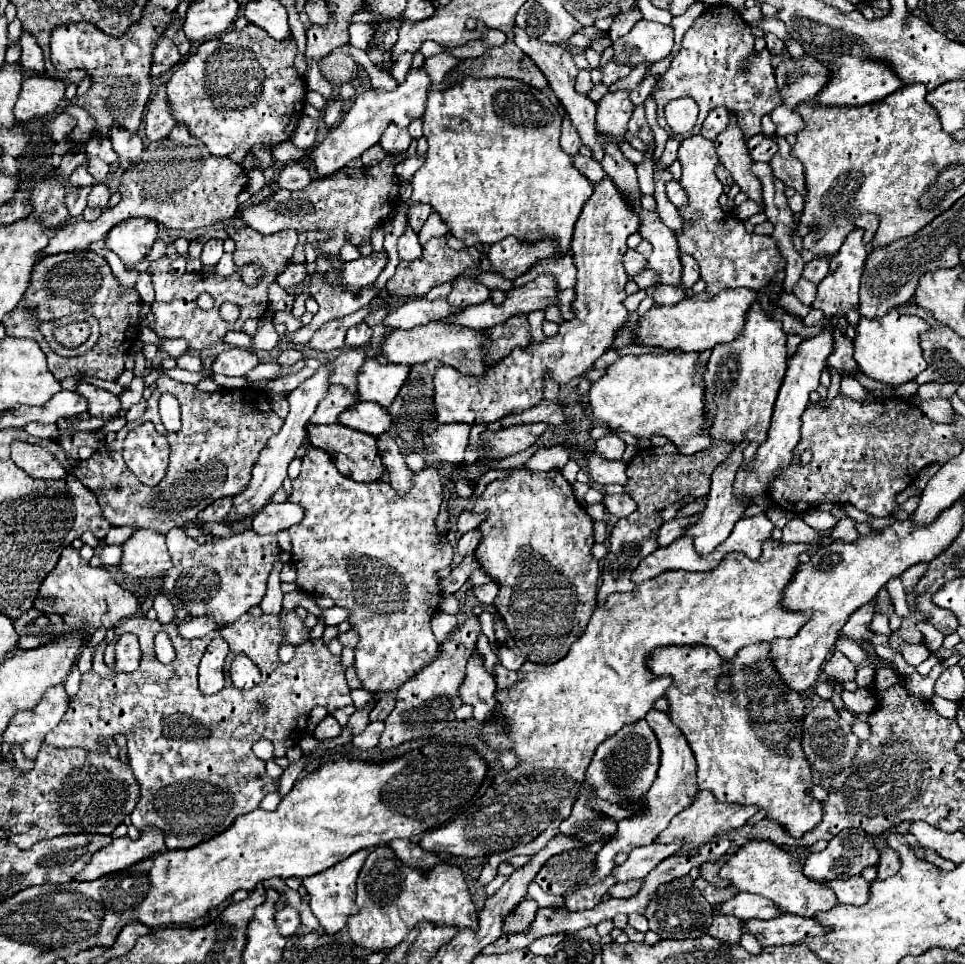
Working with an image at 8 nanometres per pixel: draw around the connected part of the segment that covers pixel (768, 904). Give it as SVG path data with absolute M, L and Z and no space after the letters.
M739 892L731 900L723 902L717 906L719 912L723 914L735 914L741 920L751 920L751 918L777 918L783 914L771 900L759 896L759 894L749 894L749 892Z

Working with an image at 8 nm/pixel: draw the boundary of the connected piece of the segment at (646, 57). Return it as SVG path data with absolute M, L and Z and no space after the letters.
M641 20L629 34L619 38L613 48L613 60L629 66L637 66L639 62L657 62L673 50L673 28Z

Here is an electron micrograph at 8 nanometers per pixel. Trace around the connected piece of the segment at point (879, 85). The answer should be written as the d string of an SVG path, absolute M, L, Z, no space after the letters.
M841 56L831 66L831 82L825 86L823 92L817 94L815 102L827 106L863 106L869 102L877 102L891 92L899 90L903 82L895 76L895 72L885 66L881 60L873 58L857 58L857 56Z

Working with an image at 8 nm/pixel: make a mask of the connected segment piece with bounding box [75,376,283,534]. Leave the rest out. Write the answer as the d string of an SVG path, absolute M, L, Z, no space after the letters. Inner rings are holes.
M159 376L155 384L157 384L157 388L153 390L151 398L147 400L147 410L145 410L145 417L142 419L151 420L154 424L159 419L159 432L163 432L167 436L167 440L171 442L171 462L169 462L167 476L161 480L161 484L153 486L153 488L145 486L143 482L139 482L133 476L133 472L127 468L127 464L123 460L123 440L129 434L129 430L133 426L137 426L137 422L127 422L127 426L121 432L117 432L115 442L101 442L99 448L95 450L95 454L89 460L83 460L75 474L97 496L99 506L103 510L103 516L111 522L111 526L151 528L151 530L157 530L161 534L167 534L171 528L177 528L177 526L183 528L189 522L193 522L197 518L197 514L201 510L205 510L205 506L209 506L211 502L243 492L251 480L251 468L255 466L259 452L267 446L267 440L281 430L283 420L273 412L271 398L265 390L257 392L253 388L245 388L245 390L233 390L233 388L223 390L221 388L215 392L203 392L193 384L175 382L169 376ZM161 392L171 392L181 404L183 426L179 432L167 432L161 424L159 410L157 410L157 398L161 396Z

